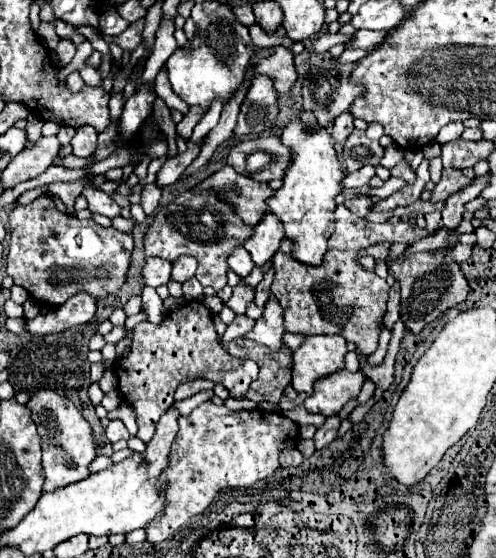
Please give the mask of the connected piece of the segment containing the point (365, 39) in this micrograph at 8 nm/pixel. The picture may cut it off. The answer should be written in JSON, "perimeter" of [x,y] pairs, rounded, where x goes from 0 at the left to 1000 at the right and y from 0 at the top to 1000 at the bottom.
{"perimeter":[[[726,52],[714,63],[714,73],[698,77],[702,84],[730,84],[730,88],[754,88],[758,81],[766,81],[778,66],[778,56],[742,56],[742,52]]]}

